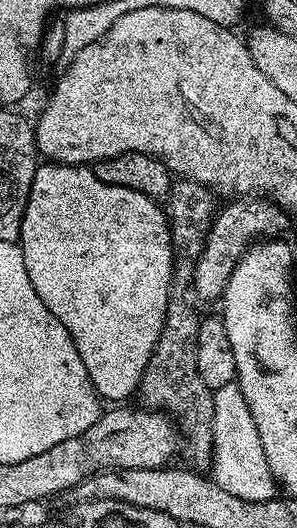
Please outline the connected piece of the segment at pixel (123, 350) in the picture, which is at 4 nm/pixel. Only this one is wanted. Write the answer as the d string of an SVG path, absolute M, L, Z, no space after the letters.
M47 161L39 165L36 176L32 180L32 188L28 196L28 204L22 221L20 245L24 252L24 268L28 268L28 280L32 280L32 288L36 288L36 296L44 300L44 308L68 328L68 336L72 336L72 344L76 344L76 352L80 352L80 360L84 360L84 368L88 368L88 376L92 380L94 390L99 399L110 404L122 404L125 398L134 398L138 393L138 385L144 376L144 368L148 368L148 360L156 348L156 340L160 340L160 332L164 328L166 309L172 297L172 283L176 265L174 239L170 236L170 224L165 209L140 192L132 192L132 188L116 188L112 184L104 184L94 175L90 166L65 166L59 162Z

